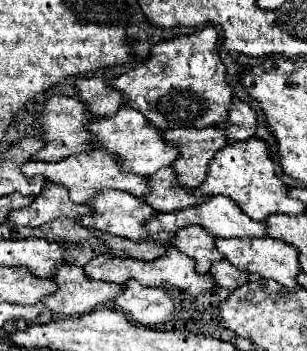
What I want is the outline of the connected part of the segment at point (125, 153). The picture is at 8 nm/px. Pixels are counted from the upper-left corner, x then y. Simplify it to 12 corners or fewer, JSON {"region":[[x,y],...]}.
{"region":[[140,111],[88,125],[122,169],[154,175],[178,149]]}

